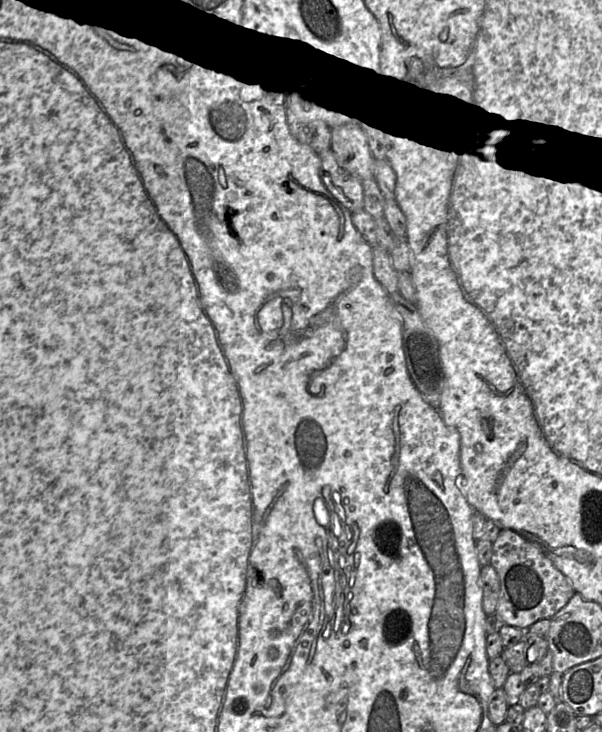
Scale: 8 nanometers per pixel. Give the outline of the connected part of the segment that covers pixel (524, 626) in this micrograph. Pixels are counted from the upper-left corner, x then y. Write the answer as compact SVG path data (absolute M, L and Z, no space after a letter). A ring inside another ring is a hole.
M502 529L492 546L490 563L500 582L496 614L504 624L526 631L541 619L551 619L576 593L567 577L533 542L511 529Z

